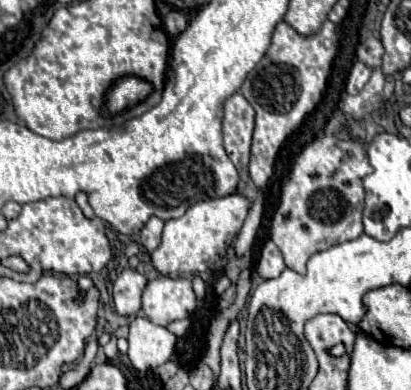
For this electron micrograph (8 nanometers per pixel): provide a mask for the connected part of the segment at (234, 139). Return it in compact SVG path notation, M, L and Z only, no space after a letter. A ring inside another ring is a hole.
M240 93L226 99L222 121L224 149L238 169L248 167L252 129L254 129L254 109L250 107L250 103Z

